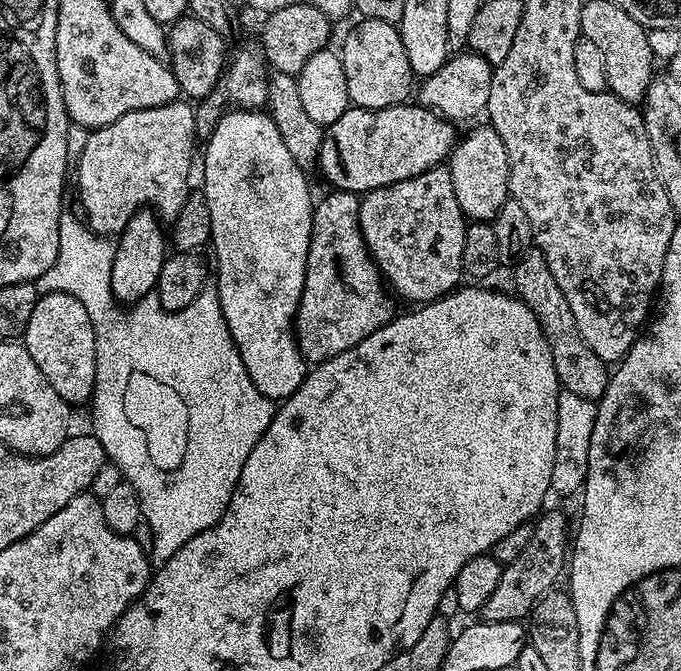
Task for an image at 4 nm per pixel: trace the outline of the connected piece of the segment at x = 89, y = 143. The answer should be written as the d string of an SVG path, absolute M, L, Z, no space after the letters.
M177 98L173 104L158 108L143 108L130 114L122 114L114 122L101 128L93 128L84 140L80 161L76 164L76 188L80 191L80 204L88 215L87 223L92 232L119 234L127 227L128 221L141 211L143 204L153 204L156 208L168 208L184 203L190 185L188 175L192 172L192 151L198 148L194 118L196 113L191 103Z

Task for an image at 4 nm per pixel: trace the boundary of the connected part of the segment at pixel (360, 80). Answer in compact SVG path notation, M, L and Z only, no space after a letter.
M361 19L348 32L344 45L338 48L338 55L345 70L346 90L349 91L351 103L358 108L370 110L382 110L392 108L396 104L403 104L412 92L412 80L414 73L410 66L410 58L406 58L406 46L402 46L402 38L397 25L386 22L374 22L373 20Z

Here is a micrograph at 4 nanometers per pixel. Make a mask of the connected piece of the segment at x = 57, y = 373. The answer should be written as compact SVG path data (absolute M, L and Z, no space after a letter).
M46 292L37 299L22 333L24 349L32 355L34 362L38 362L38 370L46 374L46 382L50 382L50 386L54 386L54 390L58 390L58 394L66 402L80 400L94 388L94 377L98 372L98 342L96 346L96 332L92 329L92 320L93 313L88 312L86 306L78 302L78 298L65 292Z

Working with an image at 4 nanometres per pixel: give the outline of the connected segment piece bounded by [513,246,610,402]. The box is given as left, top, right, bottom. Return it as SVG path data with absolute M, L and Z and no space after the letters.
M533 246L517 260L513 268L515 295L539 318L540 328L551 347L555 373L558 374L561 387L588 400L599 401L608 385L610 374L607 365L585 346L578 334L573 311L555 281L545 256L539 248Z

